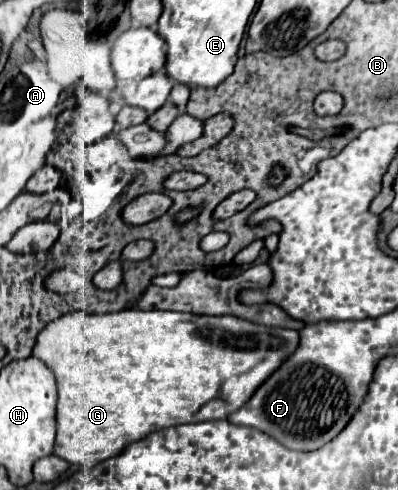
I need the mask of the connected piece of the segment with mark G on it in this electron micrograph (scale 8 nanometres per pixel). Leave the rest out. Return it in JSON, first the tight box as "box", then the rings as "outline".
{"box":[32,309,298,469],"outline":[[[124,309],[118,313],[84,313],[84,311],[72,311],[70,315],[62,315],[62,319],[54,319],[54,323],[46,325],[46,331],[38,335],[38,343],[34,345],[32,357],[40,359],[42,363],[50,365],[50,371],[54,371],[56,383],[58,383],[58,429],[54,439],[54,455],[66,459],[68,463],[80,465],[84,469],[94,467],[96,463],[110,459],[118,455],[128,443],[134,443],[138,439],[144,439],[146,435],[170,427],[170,425],[182,425],[182,423],[200,423],[200,421],[214,421],[214,419],[226,419],[232,411],[240,409],[254,391],[292,355],[298,347],[298,331],[292,329],[280,329],[280,327],[264,327],[256,325],[232,315],[224,317],[210,317],[210,315],[190,315],[190,313],[176,313],[176,311],[140,311],[140,309]]]}

